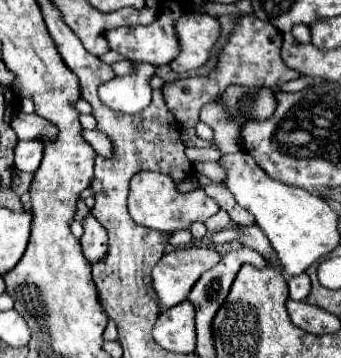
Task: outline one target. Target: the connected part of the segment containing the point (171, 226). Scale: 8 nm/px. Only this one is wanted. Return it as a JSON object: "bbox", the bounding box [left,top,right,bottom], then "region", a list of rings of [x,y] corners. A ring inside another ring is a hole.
{"bbox":[129,171,219,233],"region":[[[141,171],[131,179],[129,213],[131,213],[133,221],[139,225],[173,233],[179,229],[187,229],[193,221],[207,221],[217,211],[219,211],[217,201],[207,197],[203,193],[203,189],[195,189],[195,191],[191,191],[191,197],[187,197],[187,193],[180,193],[175,189],[175,184],[167,175]]]}

